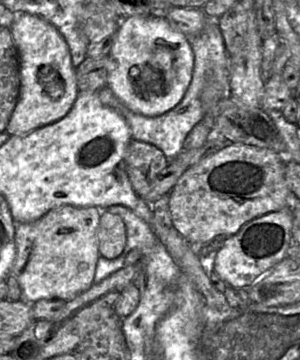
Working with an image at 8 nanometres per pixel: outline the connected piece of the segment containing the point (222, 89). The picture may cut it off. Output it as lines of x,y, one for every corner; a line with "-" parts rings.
207,21
203,31
188,37
194,54
194,67
190,84
181,101
162,115
147,117
126,108
107,87
98,90
103,105
120,114
130,128
133,139
147,142
160,149
169,160
174,160
182,151
183,143
192,129
210,113
214,104
231,96
230,58
217,21

